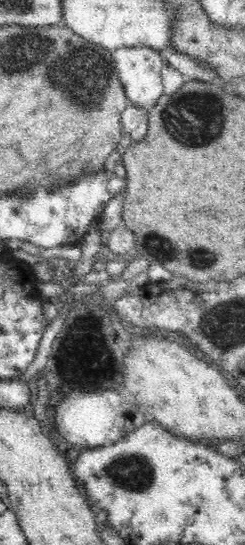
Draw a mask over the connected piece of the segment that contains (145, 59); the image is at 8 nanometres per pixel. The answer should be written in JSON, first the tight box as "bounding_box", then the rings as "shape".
{"bounding_box":[113,46,163,112],"shape":[[[130,46],[114,50],[113,58],[129,104],[149,112],[163,95],[162,53],[150,47]]]}

